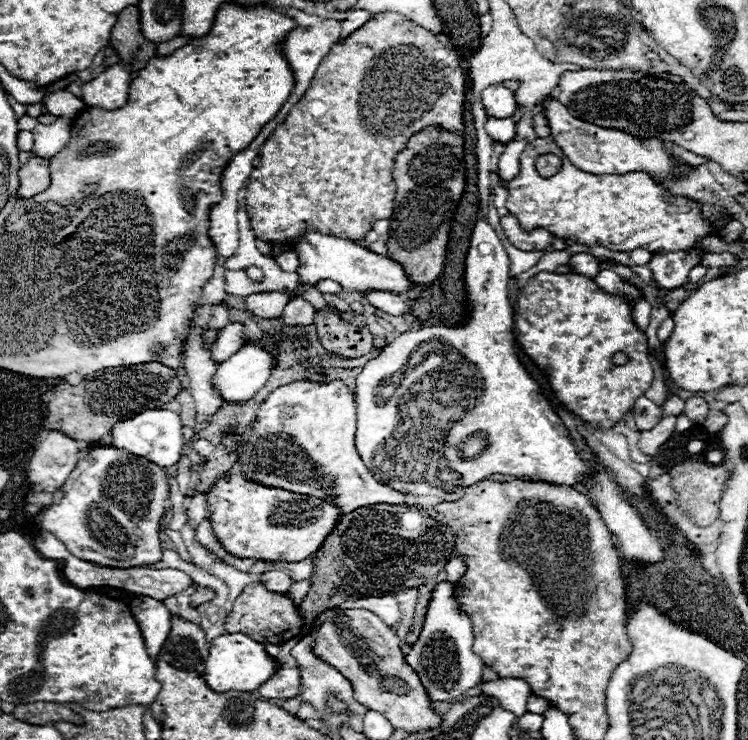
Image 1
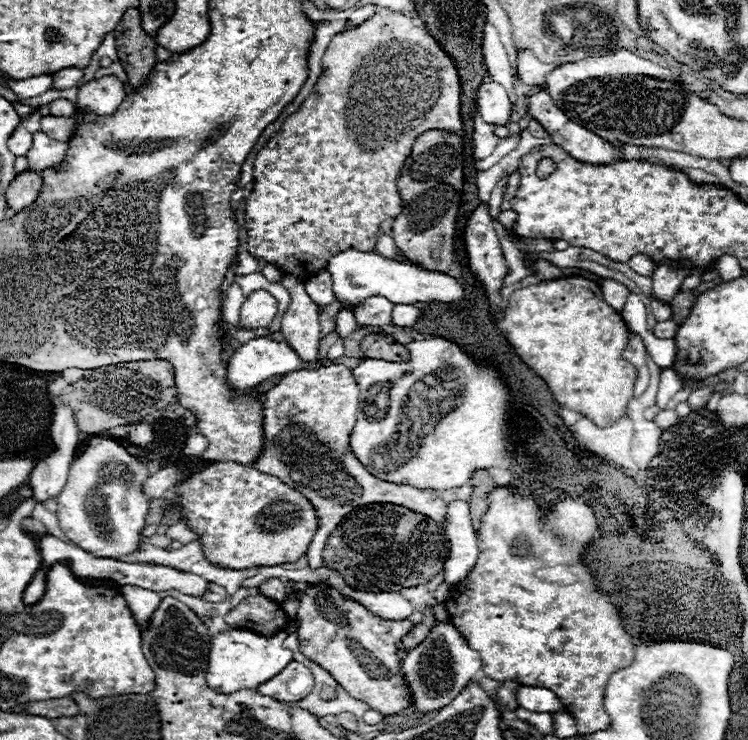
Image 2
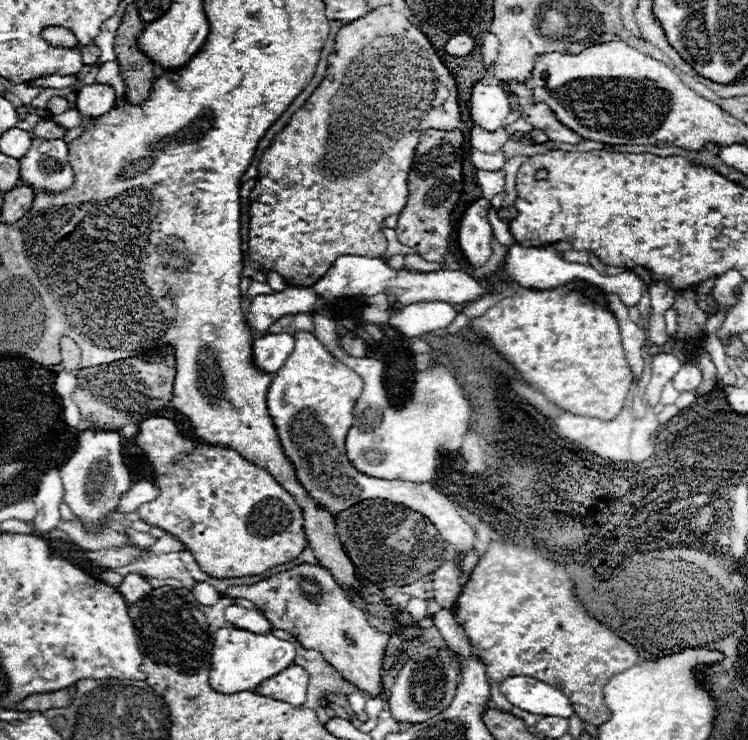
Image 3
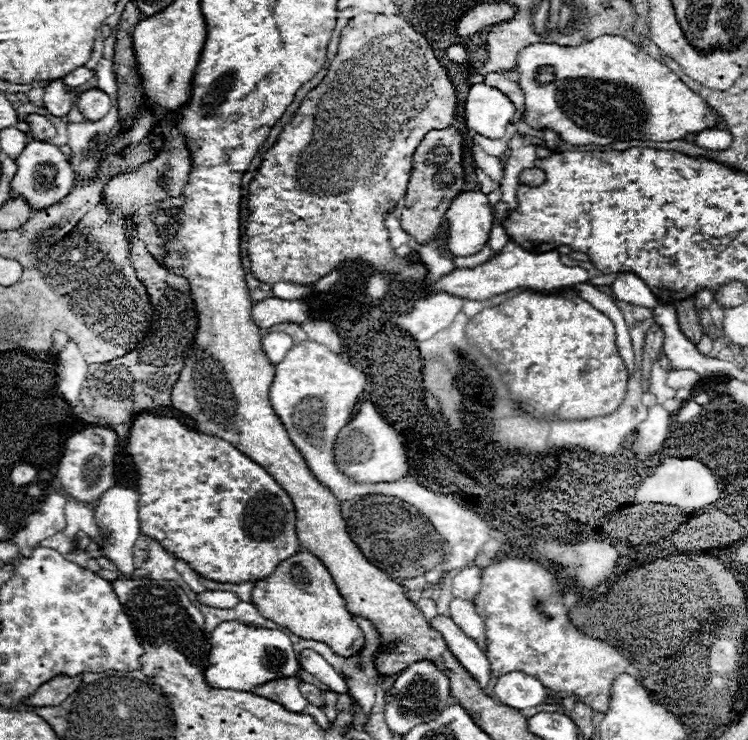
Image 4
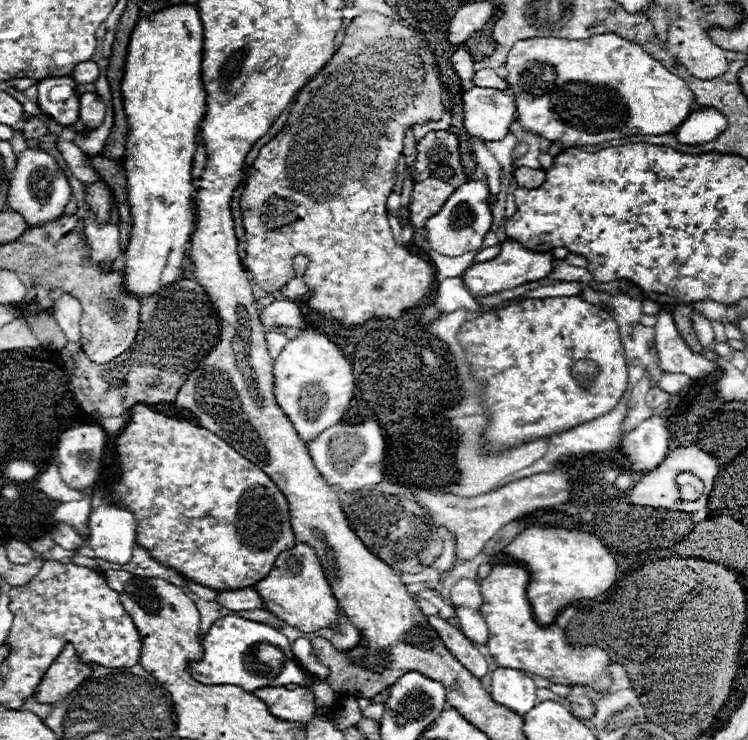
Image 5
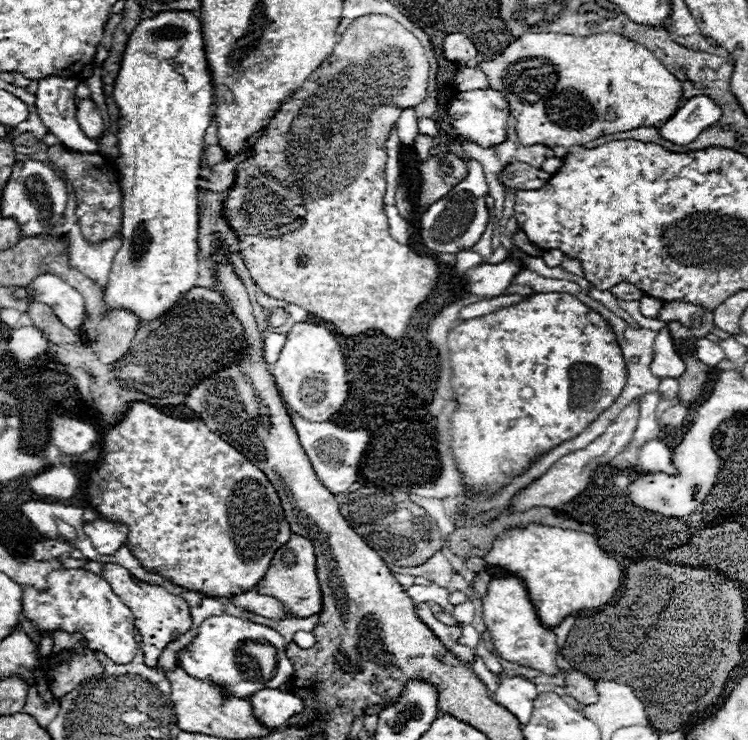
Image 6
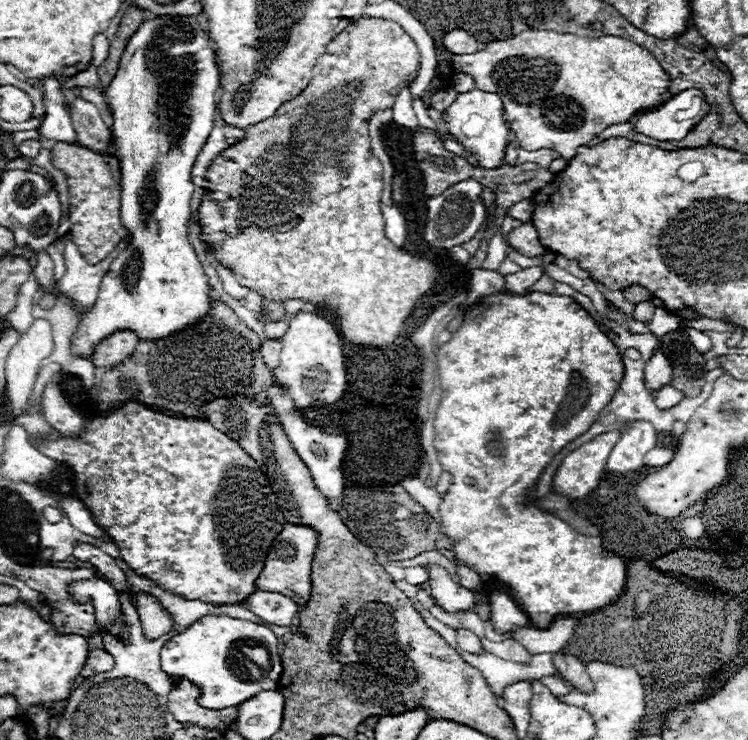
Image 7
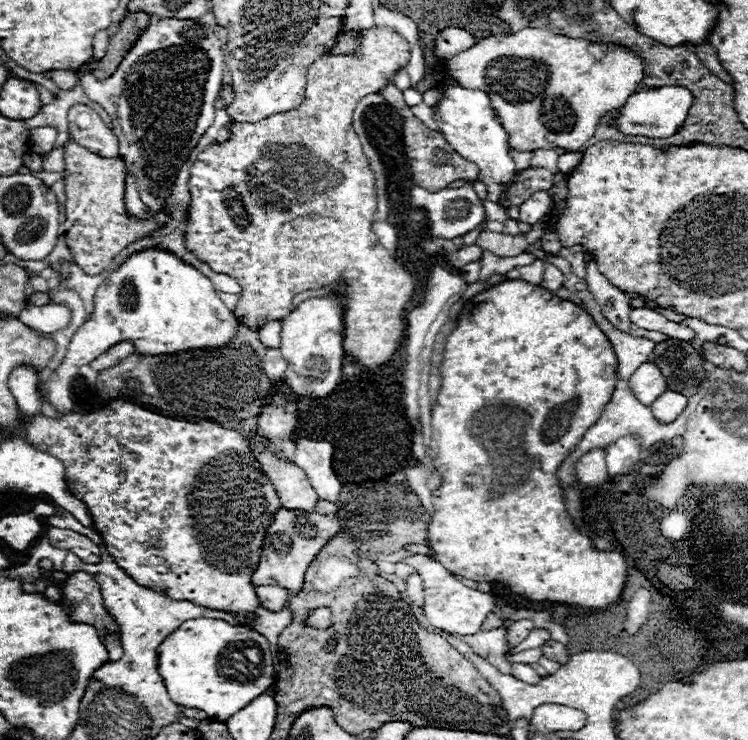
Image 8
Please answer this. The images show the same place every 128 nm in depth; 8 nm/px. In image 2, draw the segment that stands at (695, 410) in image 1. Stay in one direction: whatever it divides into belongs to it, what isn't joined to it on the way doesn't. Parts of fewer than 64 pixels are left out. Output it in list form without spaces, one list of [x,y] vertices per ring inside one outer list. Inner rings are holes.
[[[702,386],[702,388],[698,388],[698,390],[694,390],[694,392],[690,394],[688,404],[690,404],[692,410],[700,410],[700,408],[704,408],[704,406],[708,404],[710,396],[712,396],[712,390],[710,390],[708,386]]]

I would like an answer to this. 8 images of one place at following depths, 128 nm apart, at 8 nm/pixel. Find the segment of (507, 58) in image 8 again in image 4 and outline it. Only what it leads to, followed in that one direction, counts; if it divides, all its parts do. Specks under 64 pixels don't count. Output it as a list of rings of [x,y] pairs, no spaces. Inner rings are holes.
[[[606,34],[580,46],[536,42],[518,52],[516,70],[524,92],[524,122],[536,130],[554,130],[576,146],[626,140],[670,142],[722,124],[722,118],[668,66],[622,36]],[[546,72],[552,72],[550,82],[544,82]]]

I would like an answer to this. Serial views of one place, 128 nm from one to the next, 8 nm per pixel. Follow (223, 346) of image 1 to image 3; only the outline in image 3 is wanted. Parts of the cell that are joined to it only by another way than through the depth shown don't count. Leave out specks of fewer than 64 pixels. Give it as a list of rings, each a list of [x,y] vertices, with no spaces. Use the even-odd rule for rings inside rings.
[[[288,286],[276,294],[262,294],[252,298],[246,310],[246,322],[256,332],[266,332],[276,320],[288,314],[306,314],[316,310],[318,296],[312,288]]]

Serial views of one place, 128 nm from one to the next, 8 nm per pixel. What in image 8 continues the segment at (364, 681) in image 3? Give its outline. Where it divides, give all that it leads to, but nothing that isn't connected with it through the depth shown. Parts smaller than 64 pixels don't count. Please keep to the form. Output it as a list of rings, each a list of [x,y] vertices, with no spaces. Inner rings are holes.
[[[280,506],[278,512],[274,514],[272,524],[264,534],[264,546],[260,552],[258,568],[252,574],[252,584],[254,586],[276,584],[286,590],[300,592],[310,562],[320,554],[326,542],[330,542],[330,538],[338,534],[342,534],[342,530],[336,514],[326,516],[320,514],[316,508],[312,512],[304,512],[304,510],[286,510],[284,506]]]

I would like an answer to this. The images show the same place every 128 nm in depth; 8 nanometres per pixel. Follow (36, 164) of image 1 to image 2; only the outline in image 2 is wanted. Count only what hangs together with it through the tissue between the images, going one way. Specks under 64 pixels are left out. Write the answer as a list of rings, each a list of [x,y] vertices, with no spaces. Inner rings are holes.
[[[22,172],[14,178],[10,188],[6,190],[6,204],[10,206],[12,212],[18,212],[34,202],[42,188],[42,176],[38,172]]]

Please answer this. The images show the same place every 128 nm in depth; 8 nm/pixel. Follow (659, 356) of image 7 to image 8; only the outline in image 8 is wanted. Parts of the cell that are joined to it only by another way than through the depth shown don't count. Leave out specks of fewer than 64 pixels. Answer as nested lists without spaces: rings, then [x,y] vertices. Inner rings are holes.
[[[646,362],[630,376],[630,390],[634,390],[634,396],[644,406],[650,406],[660,394],[666,392],[666,380],[652,362]]]

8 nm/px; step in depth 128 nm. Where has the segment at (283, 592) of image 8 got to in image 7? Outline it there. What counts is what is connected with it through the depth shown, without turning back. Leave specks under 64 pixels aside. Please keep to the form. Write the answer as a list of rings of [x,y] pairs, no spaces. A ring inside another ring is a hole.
[[[256,590],[244,602],[244,606],[252,610],[256,616],[260,616],[262,620],[278,626],[290,624],[290,620],[298,612],[298,604],[292,598],[286,598],[284,594],[278,592],[264,592],[264,590]]]

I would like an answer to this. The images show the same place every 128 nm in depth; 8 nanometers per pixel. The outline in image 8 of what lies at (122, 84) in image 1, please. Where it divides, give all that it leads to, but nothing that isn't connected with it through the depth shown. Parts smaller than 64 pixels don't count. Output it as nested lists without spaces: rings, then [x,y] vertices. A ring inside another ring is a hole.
[[[76,104],[68,112],[68,120],[70,120],[68,126],[70,140],[78,142],[80,146],[84,146],[86,150],[98,156],[106,156],[106,158],[118,156],[116,136],[112,134],[110,128],[106,128],[106,124],[92,108]]]

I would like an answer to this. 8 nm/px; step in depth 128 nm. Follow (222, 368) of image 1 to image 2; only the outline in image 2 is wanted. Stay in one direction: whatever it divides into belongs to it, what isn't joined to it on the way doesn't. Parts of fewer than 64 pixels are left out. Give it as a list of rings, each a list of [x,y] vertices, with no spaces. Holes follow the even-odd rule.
[[[254,338],[236,348],[228,364],[228,380],[236,390],[246,390],[276,374],[304,366],[288,344],[270,338]],[[339,340],[336,344],[334,344],[330,348],[326,357],[324,359],[320,359],[319,361],[317,361],[316,364],[317,366],[322,366],[326,362],[334,361],[335,359],[340,358],[341,356],[343,356],[343,353],[344,353],[344,347],[342,341]]]

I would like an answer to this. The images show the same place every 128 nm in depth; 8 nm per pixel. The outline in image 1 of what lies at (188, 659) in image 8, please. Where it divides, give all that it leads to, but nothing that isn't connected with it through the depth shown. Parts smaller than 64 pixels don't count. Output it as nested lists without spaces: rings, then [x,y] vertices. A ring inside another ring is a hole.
[[[222,634],[210,642],[210,654],[206,660],[206,670],[204,670],[204,680],[214,692],[252,692],[260,688],[272,674],[278,670],[278,662],[266,654],[264,644],[252,640],[246,634]]]

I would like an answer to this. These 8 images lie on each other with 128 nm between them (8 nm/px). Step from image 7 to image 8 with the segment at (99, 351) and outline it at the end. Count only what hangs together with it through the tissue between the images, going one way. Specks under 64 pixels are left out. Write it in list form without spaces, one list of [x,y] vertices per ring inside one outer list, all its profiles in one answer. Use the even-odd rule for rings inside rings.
[[[120,342],[120,344],[116,344],[116,346],[112,346],[106,354],[102,354],[102,356],[98,356],[94,362],[90,362],[90,366],[92,366],[94,370],[106,370],[106,368],[116,366],[120,360],[124,360],[124,358],[130,356],[130,354],[134,354],[132,342]]]

